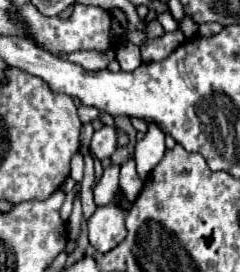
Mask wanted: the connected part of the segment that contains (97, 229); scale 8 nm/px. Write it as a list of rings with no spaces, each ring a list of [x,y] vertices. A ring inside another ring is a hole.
[[[116,204],[98,206],[88,220],[90,244],[100,252],[108,252],[126,238],[124,212]]]

